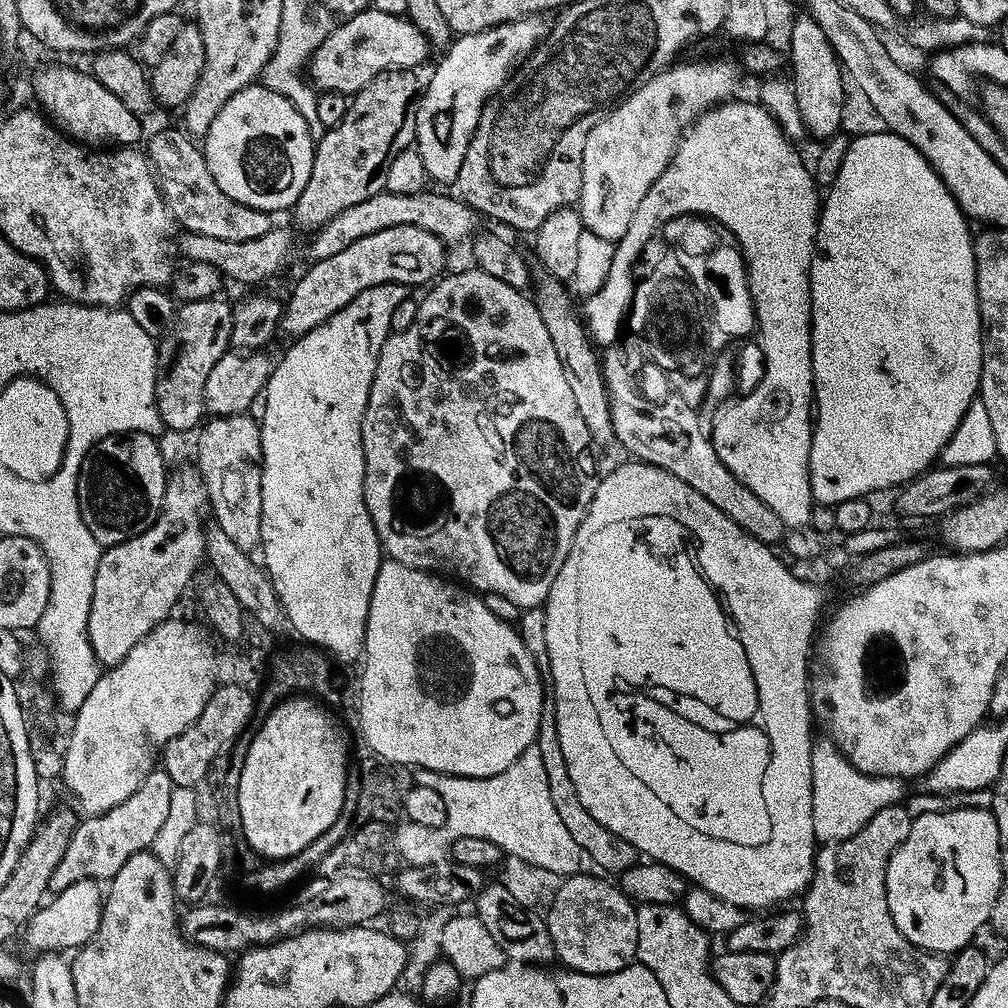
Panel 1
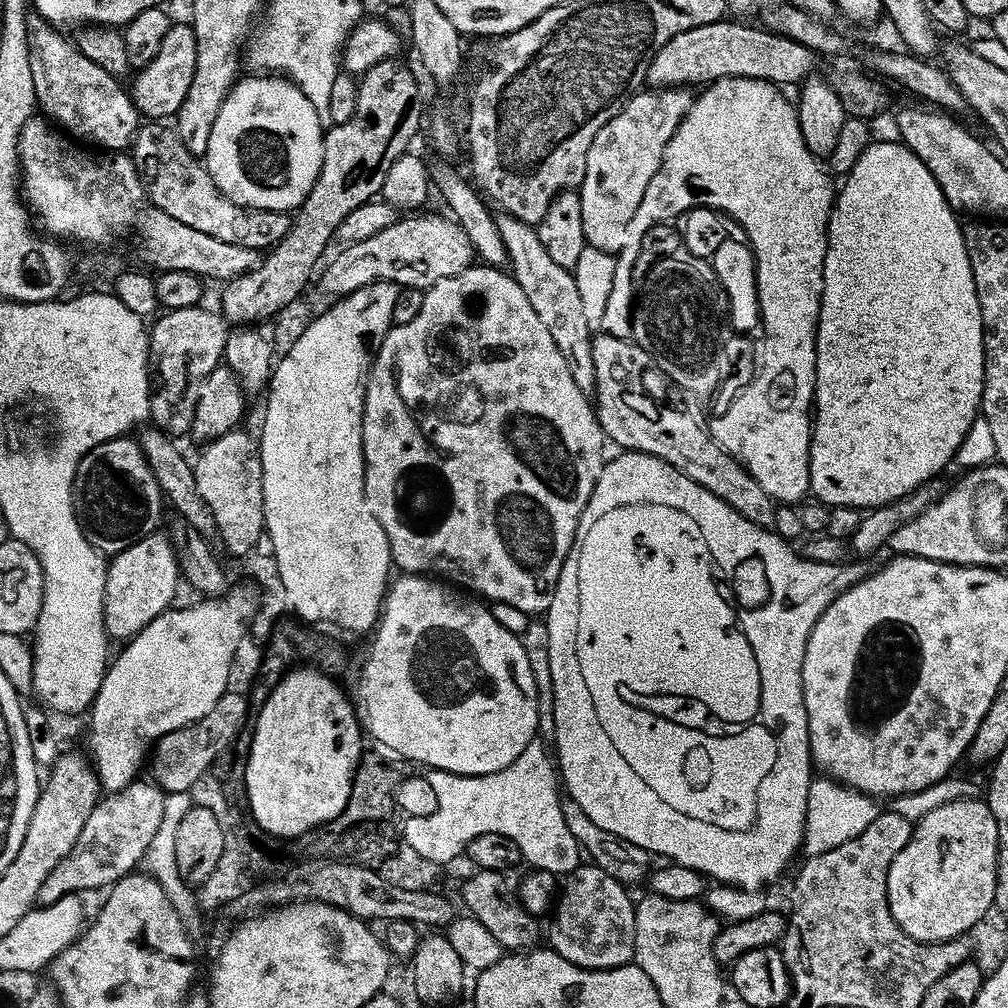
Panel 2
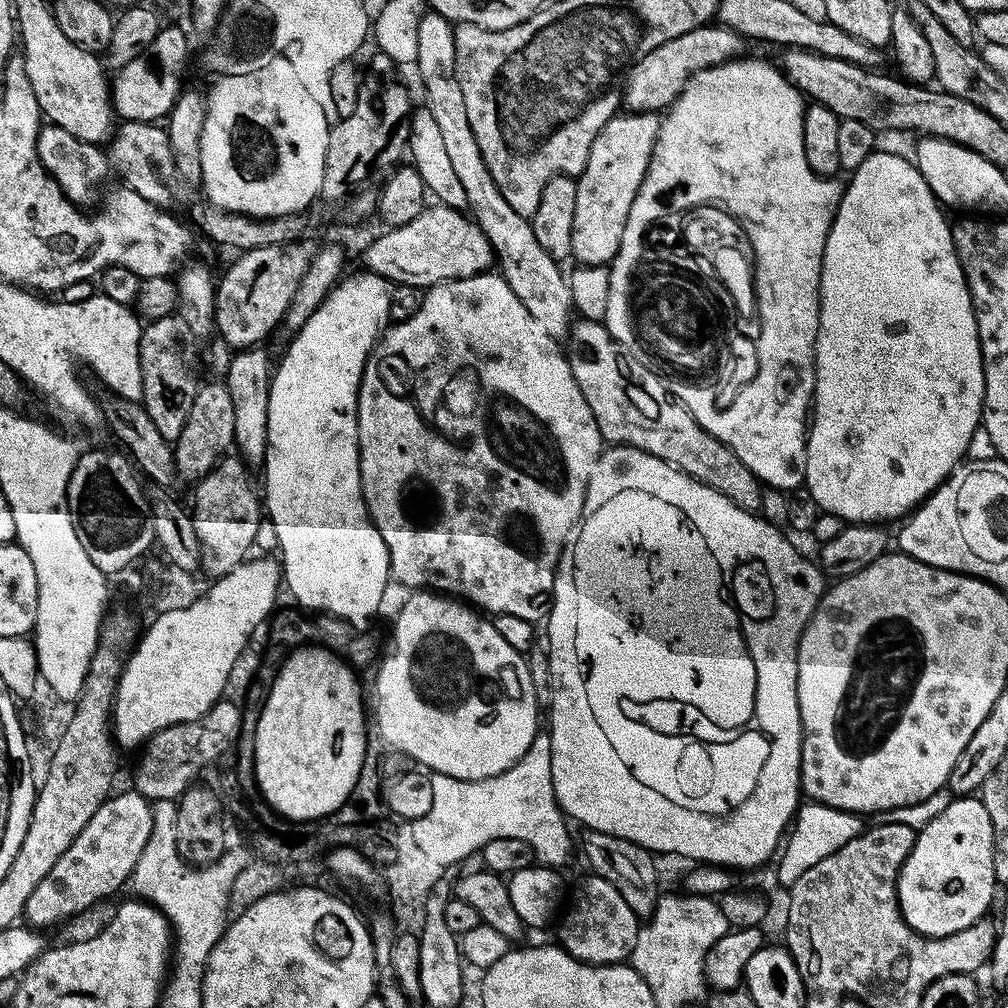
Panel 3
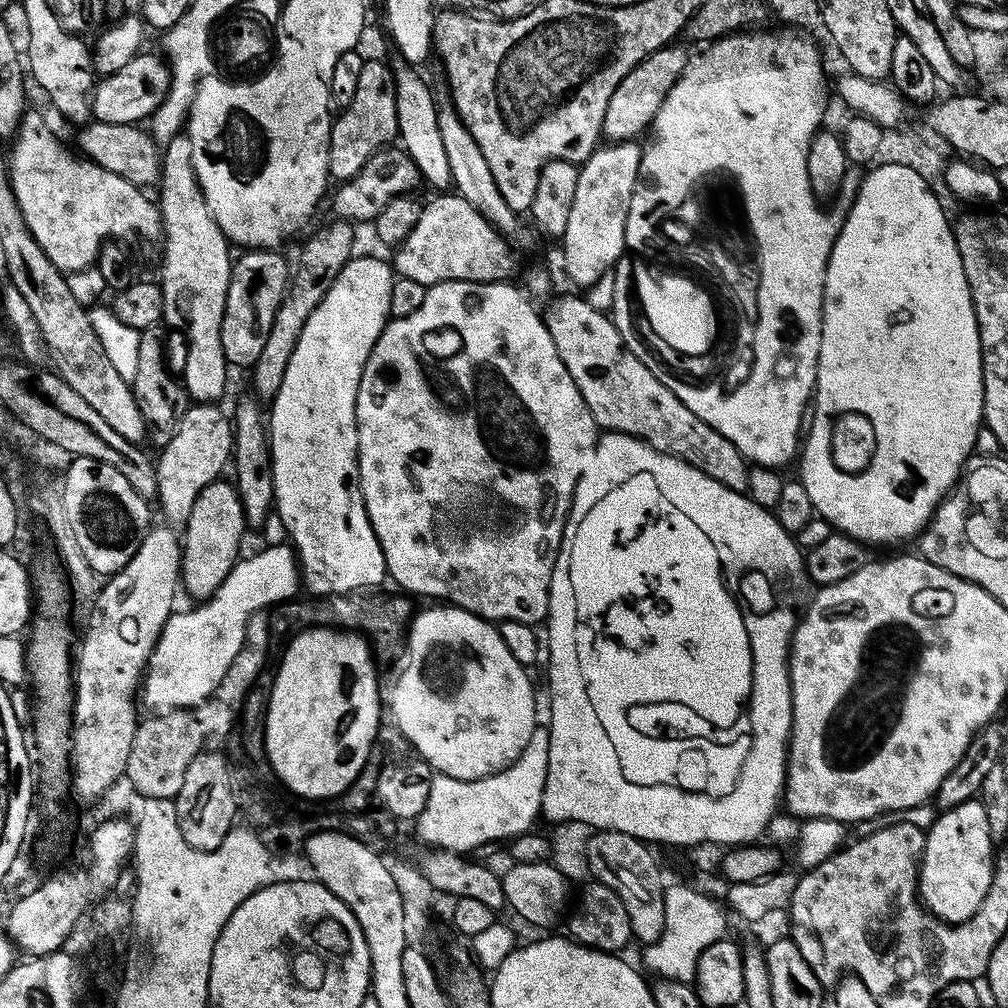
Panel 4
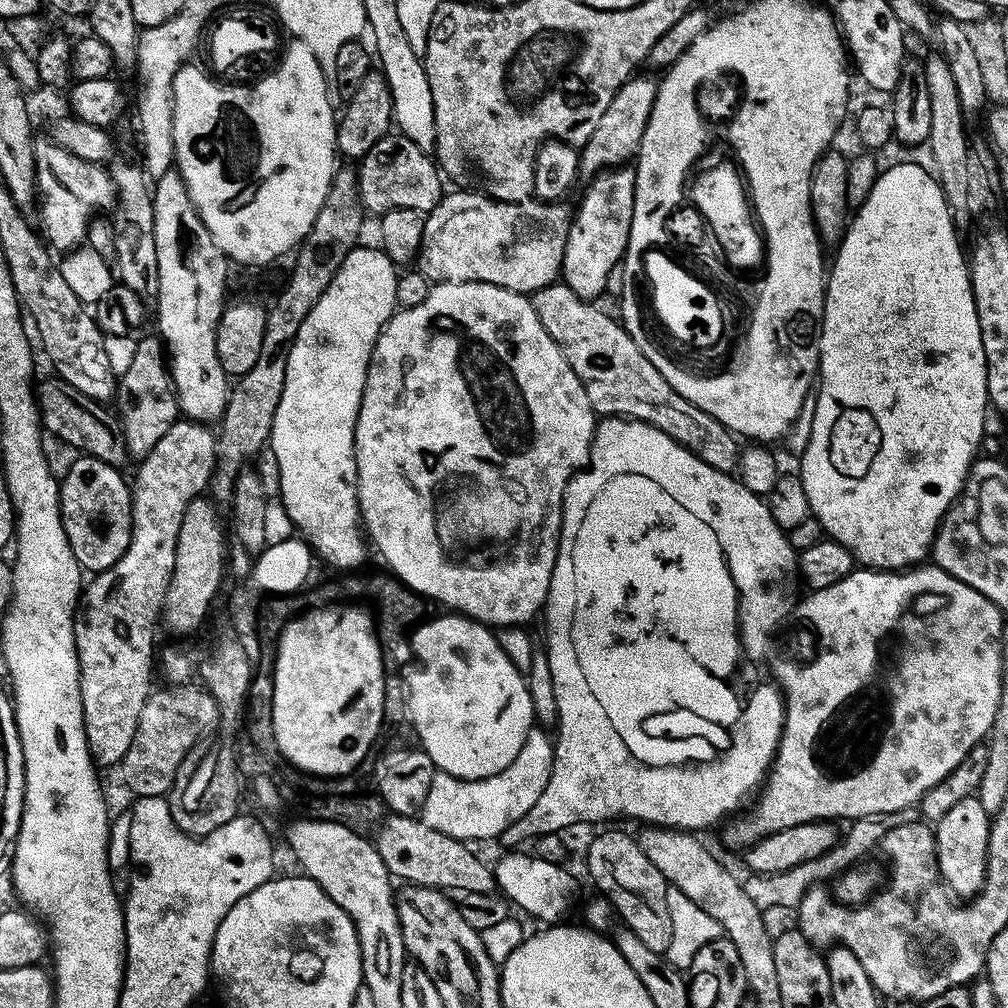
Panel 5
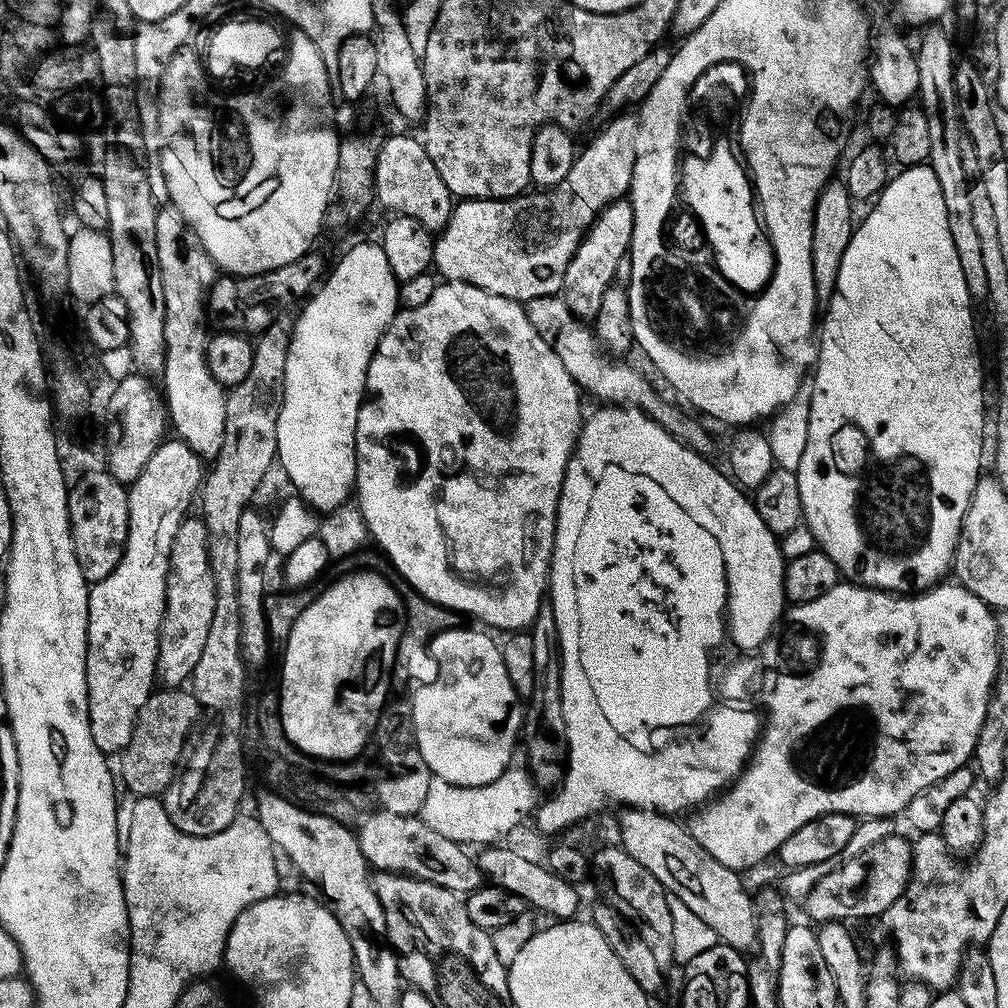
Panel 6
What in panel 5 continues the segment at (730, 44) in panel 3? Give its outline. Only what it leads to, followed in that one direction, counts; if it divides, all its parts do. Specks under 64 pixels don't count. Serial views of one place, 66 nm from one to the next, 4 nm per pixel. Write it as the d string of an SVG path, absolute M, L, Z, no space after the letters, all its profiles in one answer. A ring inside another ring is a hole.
M639 75L629 78L614 94L610 106L606 106L606 114L602 114L598 126L594 126L594 134L590 134L583 148L579 149L581 177L592 178L601 170L627 165L639 153L658 87L655 79L652 81L648 76Z

